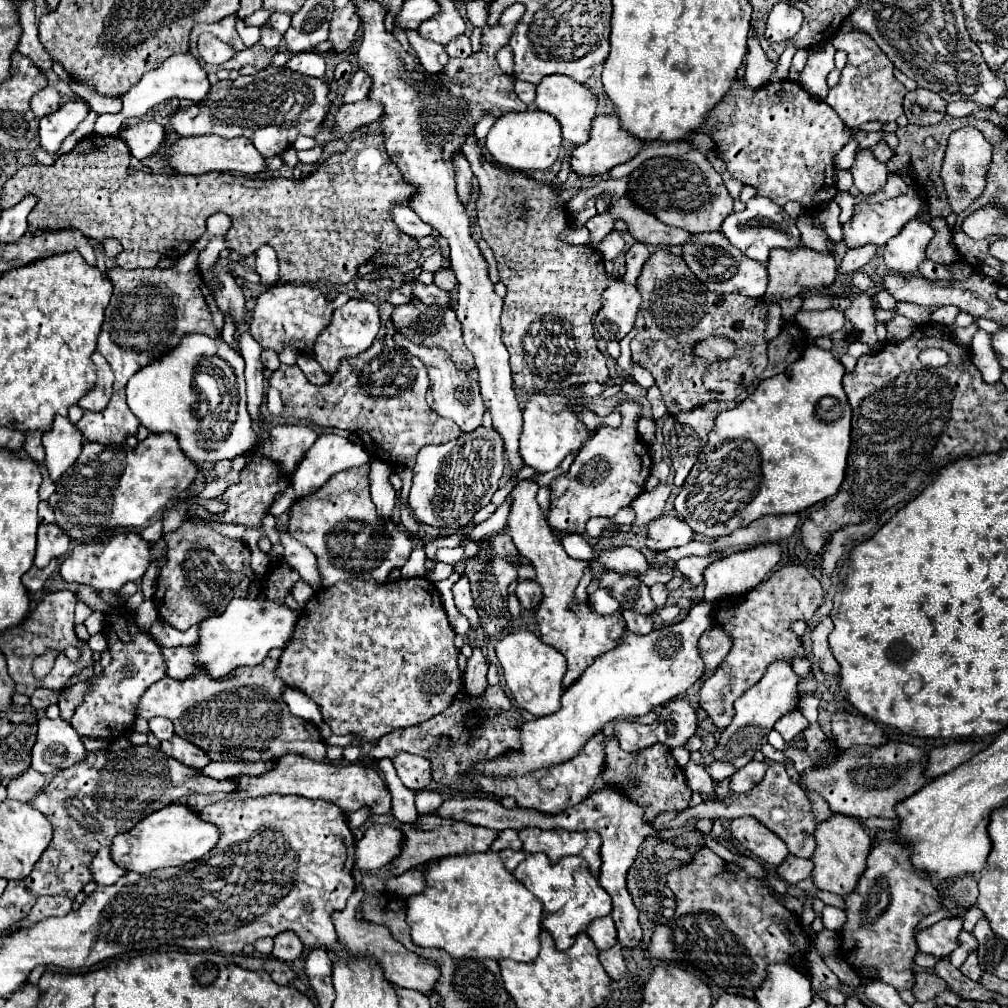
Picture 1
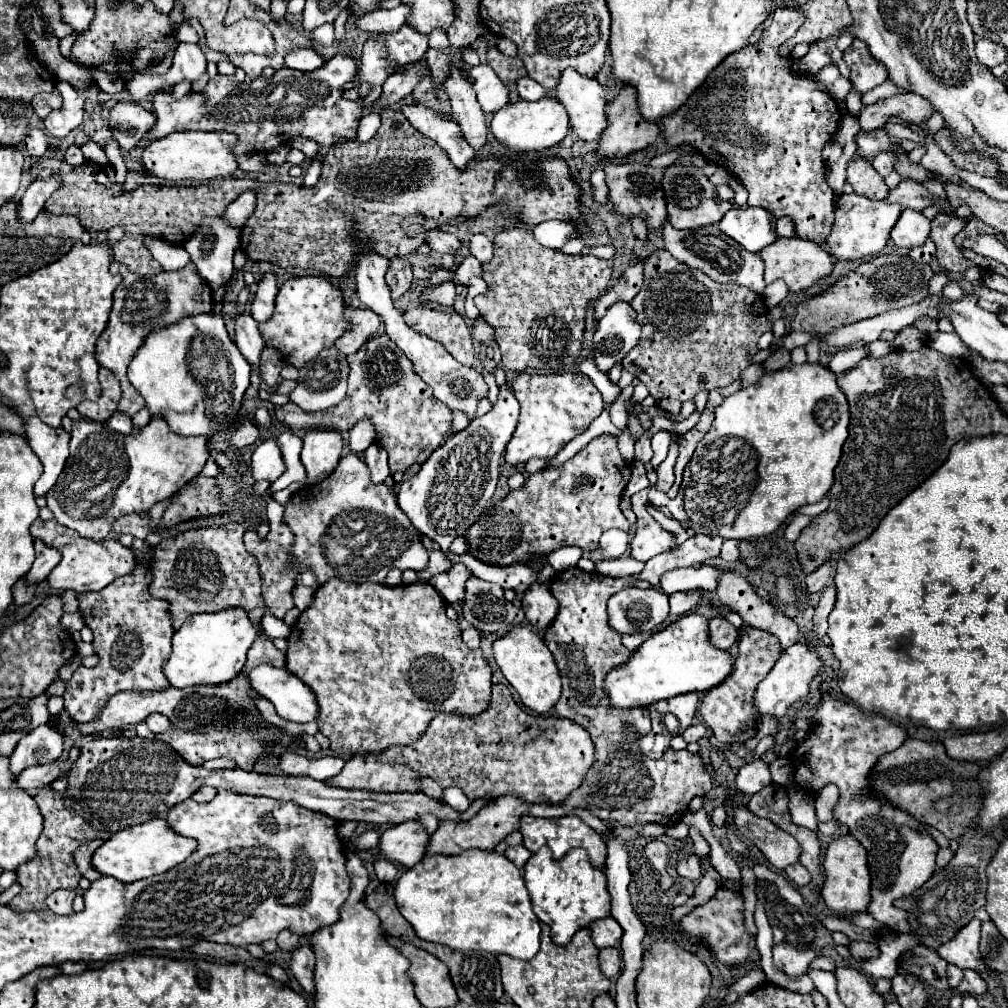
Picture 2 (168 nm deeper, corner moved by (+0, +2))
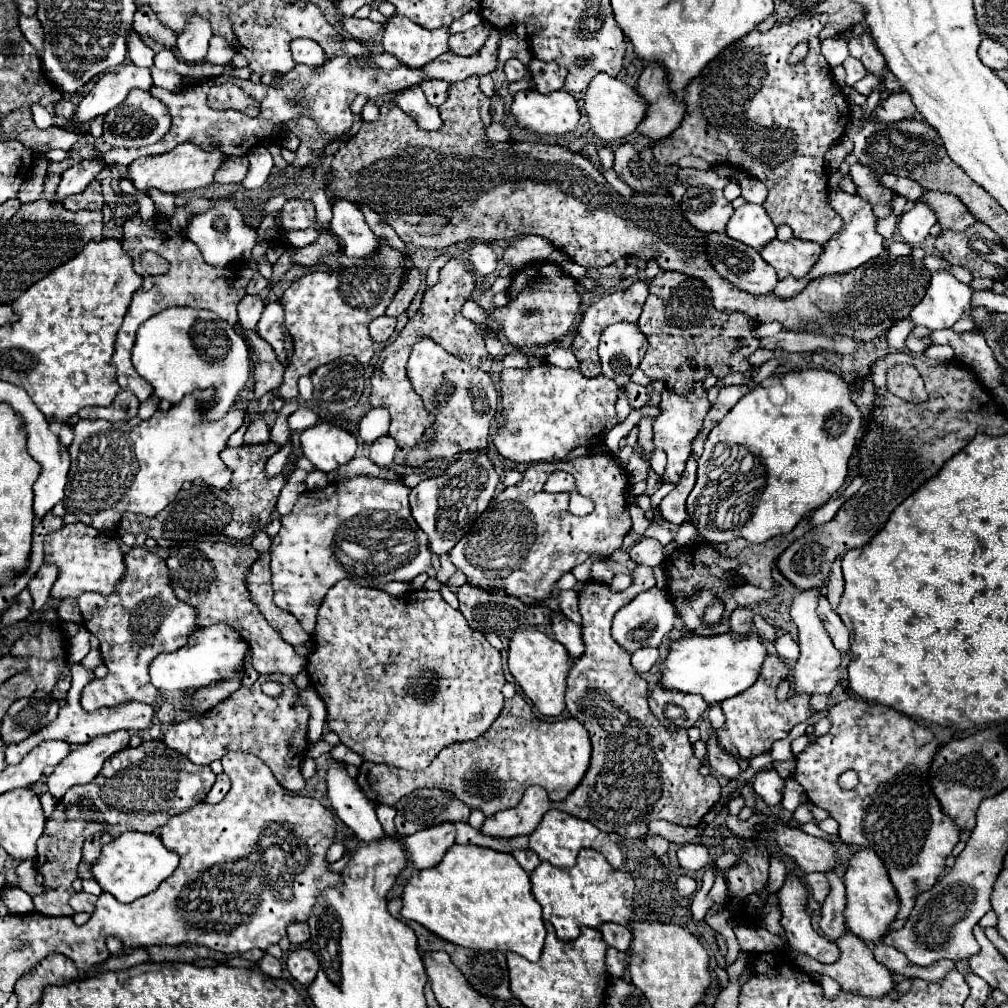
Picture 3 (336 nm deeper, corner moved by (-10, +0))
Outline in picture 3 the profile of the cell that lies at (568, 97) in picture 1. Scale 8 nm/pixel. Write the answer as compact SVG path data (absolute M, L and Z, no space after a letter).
M599 73L591 81L583 107L589 115L589 123L595 131L595 135L603 141L619 141L619 139L631 135L637 129L637 125L645 119L645 113L647 113L647 103L639 95L637 89L633 89L631 85L627 85L615 77L609 77L605 73Z

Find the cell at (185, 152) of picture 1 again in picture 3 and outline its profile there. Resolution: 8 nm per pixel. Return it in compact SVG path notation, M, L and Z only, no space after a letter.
M181 143L175 147L175 151L169 151L165 155L153 155L153 157L141 157L129 165L129 179L137 191L147 189L159 189L163 193L181 193L191 191L199 187L207 187L213 183L213 175L219 169L223 161L221 151L203 151L201 147L193 143Z

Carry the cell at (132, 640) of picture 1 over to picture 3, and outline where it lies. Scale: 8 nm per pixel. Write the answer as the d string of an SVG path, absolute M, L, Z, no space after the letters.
M133 547L125 555L125 579L117 585L113 595L85 593L77 597L83 625L99 639L103 663L109 673L105 679L93 679L83 687L81 707L85 711L97 711L101 707L115 707L121 703L155 703L159 701L159 689L149 681L149 663L159 653L177 651L183 647L193 631L197 631L197 609L181 603L171 589L167 565L161 557L147 547Z

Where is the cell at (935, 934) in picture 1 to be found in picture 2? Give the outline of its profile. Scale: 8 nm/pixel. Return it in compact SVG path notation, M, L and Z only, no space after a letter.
M971 919L963 929L959 929L959 933L951 941L947 941L947 945L941 945L937 953L945 961L955 963L961 969L981 971L985 969L985 965L981 965L979 955L979 935L981 935L981 921Z

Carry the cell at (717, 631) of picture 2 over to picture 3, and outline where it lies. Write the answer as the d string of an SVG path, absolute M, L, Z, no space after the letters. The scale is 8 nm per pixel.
M737 607L731 615L731 631L733 633L751 633L753 629L753 609Z

